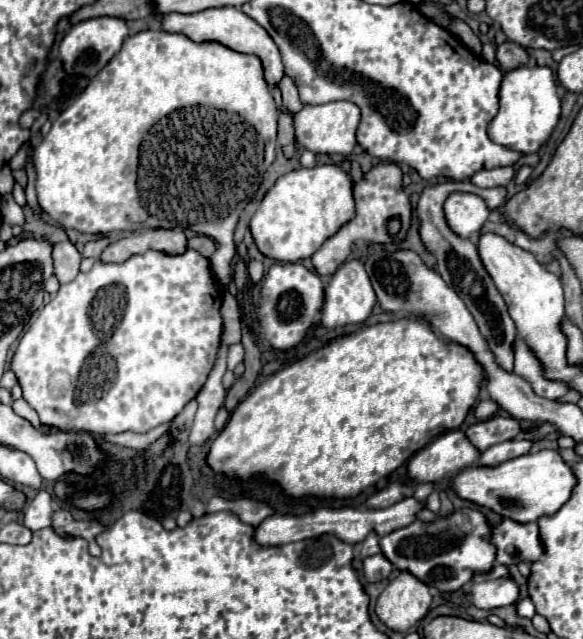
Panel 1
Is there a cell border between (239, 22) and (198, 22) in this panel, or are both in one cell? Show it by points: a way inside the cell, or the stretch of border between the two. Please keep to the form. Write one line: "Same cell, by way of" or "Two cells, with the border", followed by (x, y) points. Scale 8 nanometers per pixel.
Same cell, by way of (219, 25)

